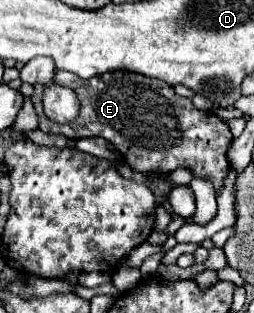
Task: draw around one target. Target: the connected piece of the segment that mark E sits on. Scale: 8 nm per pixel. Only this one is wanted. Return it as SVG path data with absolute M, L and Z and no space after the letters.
M55 70L53 80L57 82L57 86L69 86L77 94L81 110L77 118L73 122L67 122L65 126L61 126L59 122L49 122L41 106L45 86L35 86L33 104L39 116L39 128L43 132L63 134L75 140L101 136L115 144L133 172L167 174L177 168L185 168L193 174L193 178L209 180L215 186L215 192L223 188L223 182L231 170L227 148L233 140L233 134L227 122L219 116L197 110L189 98L177 96L171 86L165 86L165 82L133 72L117 70L91 80L83 80L77 78L73 72Z

